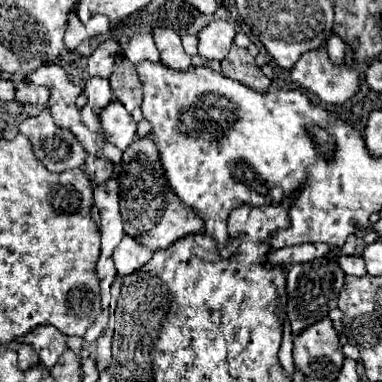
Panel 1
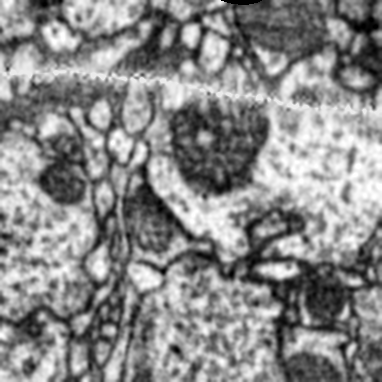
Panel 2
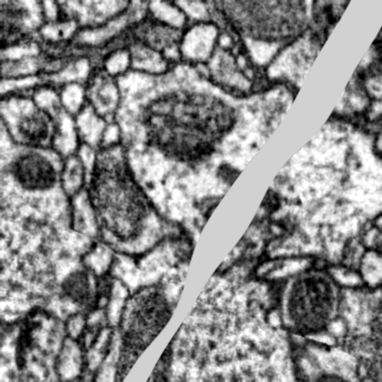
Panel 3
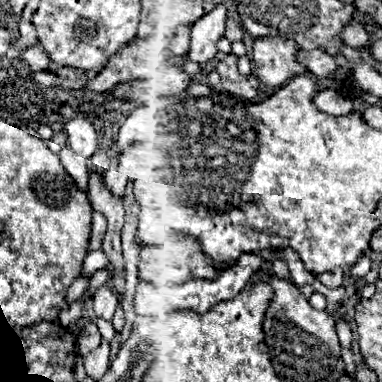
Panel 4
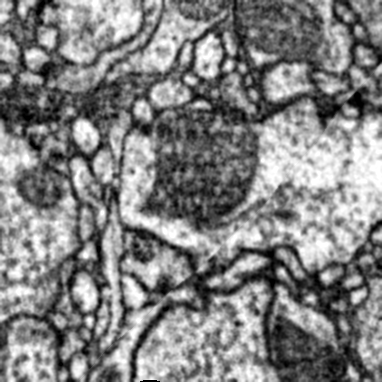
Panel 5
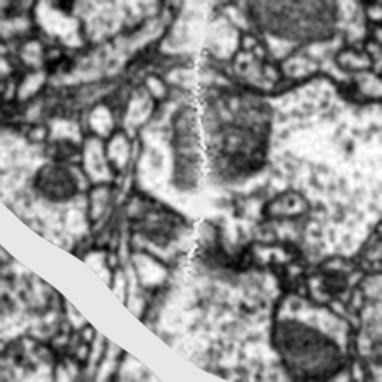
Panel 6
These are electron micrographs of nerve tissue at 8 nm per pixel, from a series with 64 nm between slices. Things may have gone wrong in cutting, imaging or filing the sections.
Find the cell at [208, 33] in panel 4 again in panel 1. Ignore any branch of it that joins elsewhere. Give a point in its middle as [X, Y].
[214, 42]

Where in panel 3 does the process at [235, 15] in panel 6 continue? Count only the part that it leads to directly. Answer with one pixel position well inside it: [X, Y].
[197, 11]

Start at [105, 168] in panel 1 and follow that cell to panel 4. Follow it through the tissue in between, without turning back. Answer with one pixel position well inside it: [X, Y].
[99, 227]

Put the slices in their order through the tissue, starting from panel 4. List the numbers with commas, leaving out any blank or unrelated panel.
4, 5, 6, 2, 3, 1

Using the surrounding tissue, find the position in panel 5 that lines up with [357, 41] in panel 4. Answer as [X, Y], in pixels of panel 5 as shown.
[357, 61]

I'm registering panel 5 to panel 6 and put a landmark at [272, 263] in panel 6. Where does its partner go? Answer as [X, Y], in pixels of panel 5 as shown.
[267, 271]

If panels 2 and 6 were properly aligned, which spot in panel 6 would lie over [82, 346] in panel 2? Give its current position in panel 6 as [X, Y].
[68, 373]

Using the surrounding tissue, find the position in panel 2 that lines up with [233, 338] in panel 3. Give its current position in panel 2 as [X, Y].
[226, 331]

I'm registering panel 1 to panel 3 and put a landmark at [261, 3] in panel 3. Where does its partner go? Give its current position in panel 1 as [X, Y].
[277, 7]

